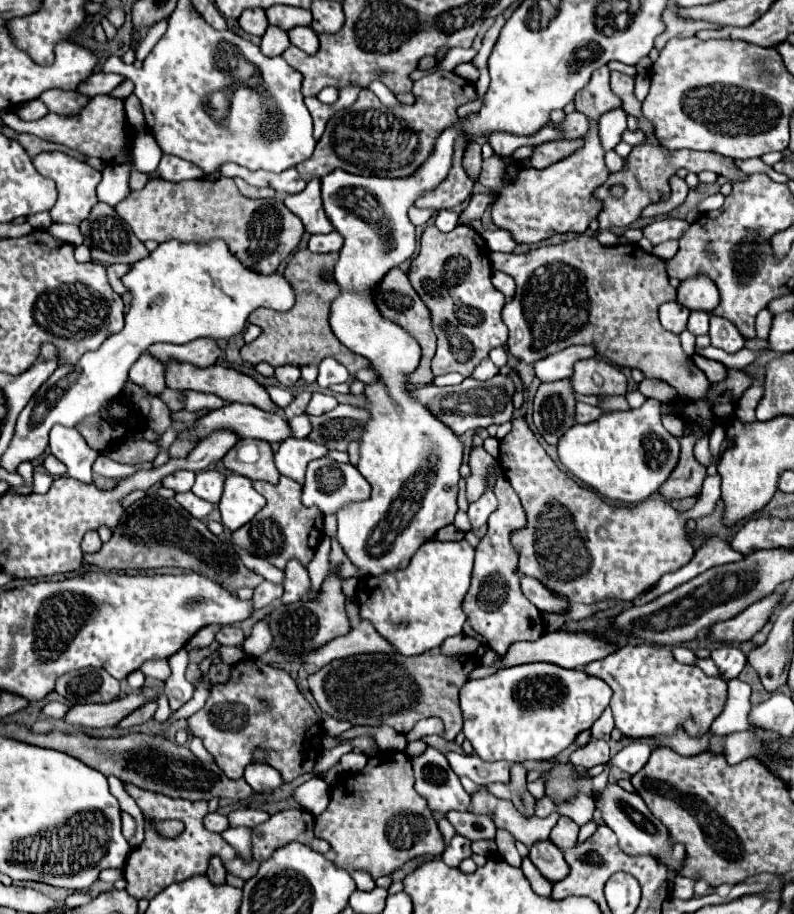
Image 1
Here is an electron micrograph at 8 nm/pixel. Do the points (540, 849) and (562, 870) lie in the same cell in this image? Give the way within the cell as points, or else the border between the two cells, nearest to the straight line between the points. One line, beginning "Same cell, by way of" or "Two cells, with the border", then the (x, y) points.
Same cell, by way of (555, 855)

